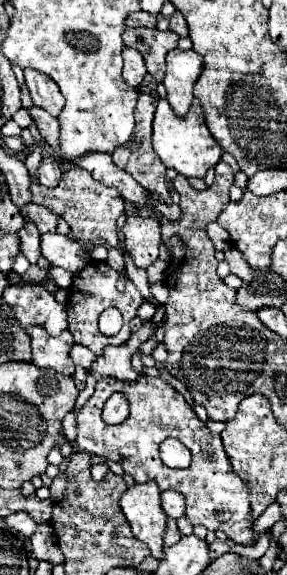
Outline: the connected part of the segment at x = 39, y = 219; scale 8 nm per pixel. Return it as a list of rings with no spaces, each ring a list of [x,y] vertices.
[[[29,202],[29,204],[25,204],[25,206],[21,206],[21,208],[19,208],[19,214],[21,214],[23,218],[31,220],[31,222],[39,228],[39,232],[41,232],[41,234],[45,234],[45,232],[55,232],[57,216],[55,216],[53,212],[49,212],[47,208],[43,208],[43,206],[39,206],[39,204]]]

